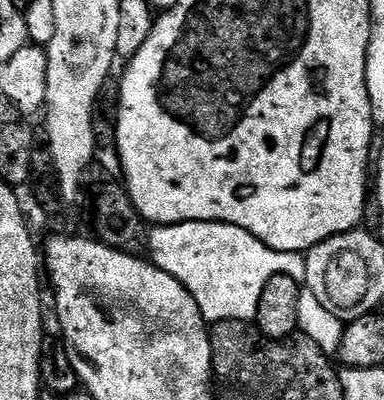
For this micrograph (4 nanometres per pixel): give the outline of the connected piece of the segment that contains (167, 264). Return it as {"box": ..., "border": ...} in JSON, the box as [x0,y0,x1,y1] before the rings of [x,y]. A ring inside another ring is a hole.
{"box":[145,223,292,324],"border":[[[168,223],[150,228],[145,243],[151,246],[150,262],[160,267],[169,277],[181,281],[181,285],[197,301],[197,309],[201,309],[208,324],[223,323],[227,319],[246,320],[249,315],[249,299],[247,303],[247,267],[275,267],[271,269],[287,269],[292,256],[286,251],[274,251],[257,237],[250,235],[245,229],[234,227],[228,223]]]}

